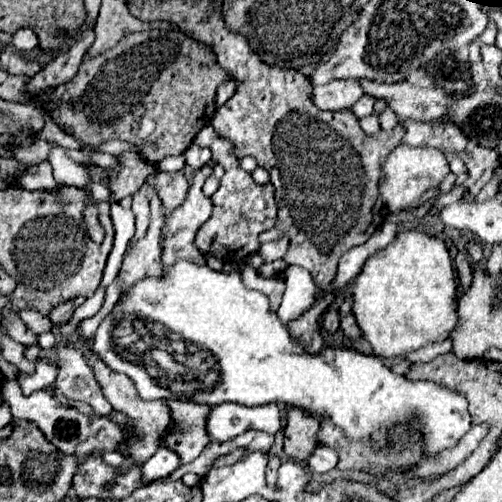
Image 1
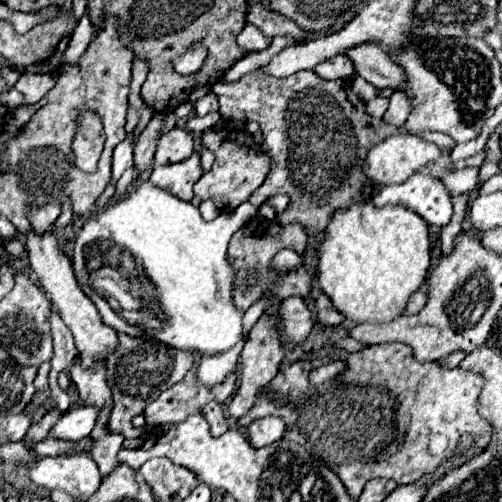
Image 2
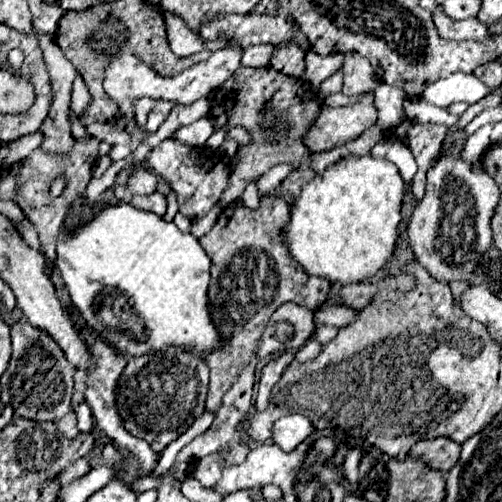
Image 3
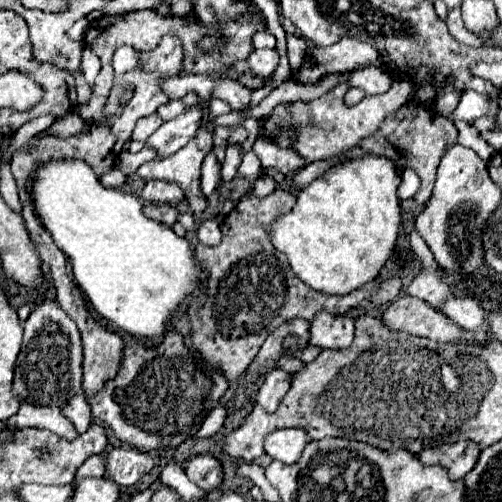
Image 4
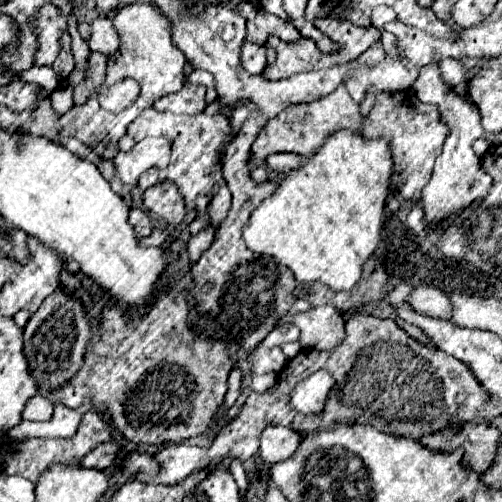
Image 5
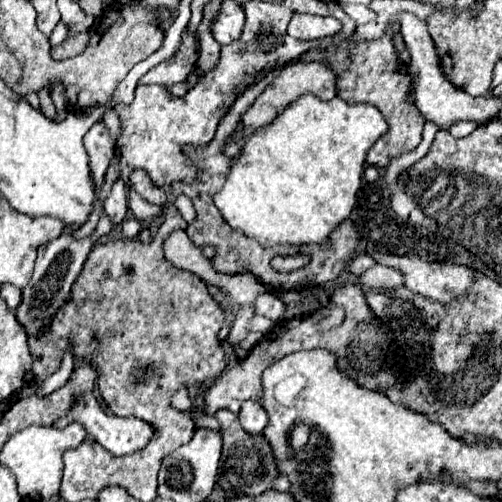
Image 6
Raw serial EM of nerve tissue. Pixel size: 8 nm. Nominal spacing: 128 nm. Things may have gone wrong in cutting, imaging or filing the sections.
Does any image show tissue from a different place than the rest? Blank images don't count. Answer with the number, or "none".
none

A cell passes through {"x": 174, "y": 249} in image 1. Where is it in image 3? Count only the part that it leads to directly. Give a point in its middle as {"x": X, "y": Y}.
{"x": 155, "y": 203}

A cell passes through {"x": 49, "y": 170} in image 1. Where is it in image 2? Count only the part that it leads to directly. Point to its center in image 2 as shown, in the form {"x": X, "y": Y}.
{"x": 14, "y": 98}

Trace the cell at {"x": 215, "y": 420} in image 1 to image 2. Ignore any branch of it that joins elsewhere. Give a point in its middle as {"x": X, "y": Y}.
{"x": 211, "y": 371}

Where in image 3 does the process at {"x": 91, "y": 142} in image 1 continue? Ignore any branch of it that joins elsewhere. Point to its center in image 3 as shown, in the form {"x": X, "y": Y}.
{"x": 92, "y": 39}

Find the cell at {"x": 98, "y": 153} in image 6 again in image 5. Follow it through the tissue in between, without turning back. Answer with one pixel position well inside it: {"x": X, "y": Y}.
{"x": 154, "y": 152}

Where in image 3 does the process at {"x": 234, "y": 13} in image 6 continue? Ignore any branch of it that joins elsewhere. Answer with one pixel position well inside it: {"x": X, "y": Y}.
{"x": 254, "y": 56}

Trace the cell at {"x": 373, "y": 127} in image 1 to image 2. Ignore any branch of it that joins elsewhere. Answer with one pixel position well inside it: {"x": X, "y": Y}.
{"x": 379, "y": 106}

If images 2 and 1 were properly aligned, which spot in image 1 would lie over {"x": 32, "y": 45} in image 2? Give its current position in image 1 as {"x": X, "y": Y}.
{"x": 14, "y": 127}

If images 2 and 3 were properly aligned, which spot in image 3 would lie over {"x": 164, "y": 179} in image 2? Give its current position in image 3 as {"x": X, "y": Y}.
{"x": 138, "y": 208}

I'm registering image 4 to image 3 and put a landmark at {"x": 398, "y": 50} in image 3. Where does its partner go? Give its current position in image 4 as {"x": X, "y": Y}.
{"x": 417, "y": 65}

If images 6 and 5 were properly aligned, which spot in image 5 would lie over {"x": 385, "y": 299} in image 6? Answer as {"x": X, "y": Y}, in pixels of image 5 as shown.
{"x": 400, "y": 323}

